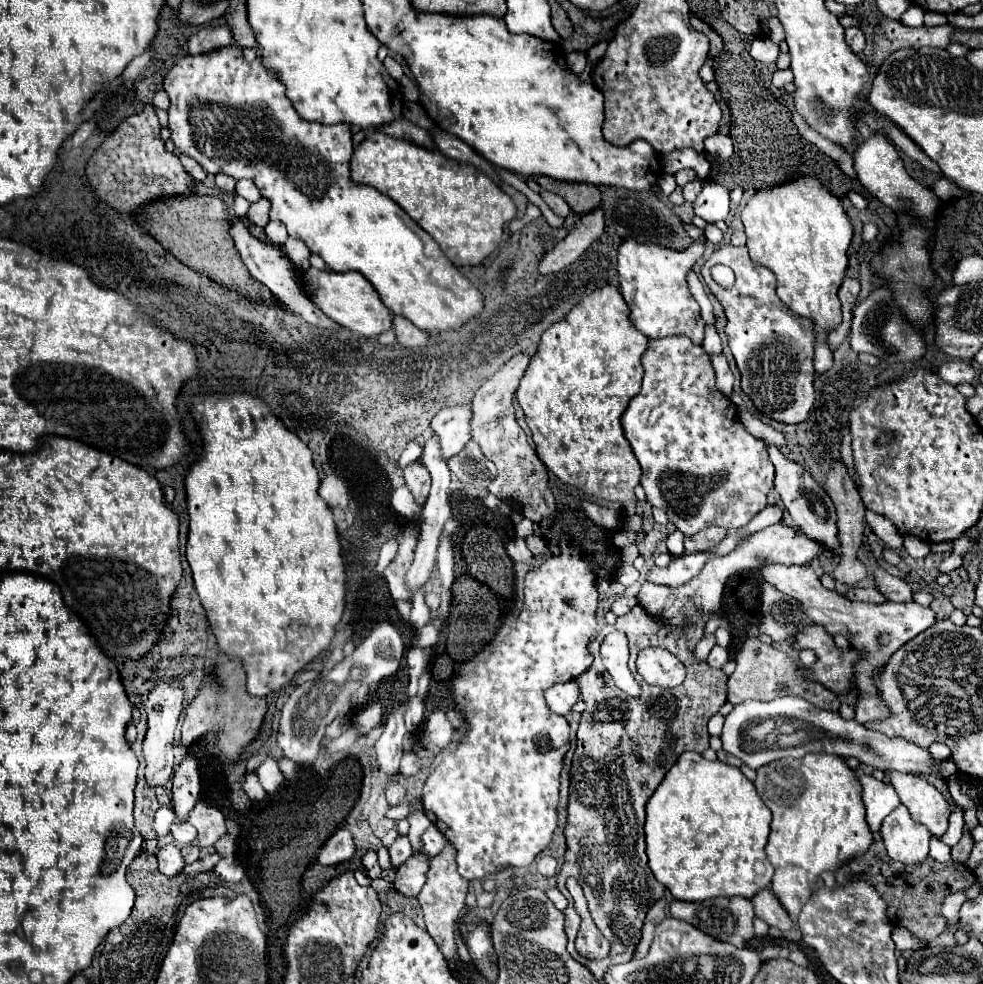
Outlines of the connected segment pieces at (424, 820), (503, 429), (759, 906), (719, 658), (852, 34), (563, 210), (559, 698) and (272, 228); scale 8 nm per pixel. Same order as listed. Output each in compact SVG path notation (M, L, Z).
M414 812L414 814L410 814L408 816L408 822L410 822L410 834L408 834L408 838L410 838L410 842L412 842L412 850L414 852L418 852L420 850L420 836L424 834L424 830L432 824L430 820L428 820L428 816L424 814L424 812Z
M518 354L510 358L484 386L474 394L474 418L472 418L472 434L480 444L482 452L488 460L496 464L496 478L490 482L488 490L502 502L506 502L512 510L518 510L522 516L532 522L540 522L544 516L556 510L554 496L548 488L548 472L542 460L536 456L536 450L528 444L524 430L518 426L514 418L514 394L520 378L524 376L530 364L530 356Z
M770 888L760 890L754 898L752 898L756 916L762 918L768 926L776 926L780 930L792 930L794 922L790 920L788 912L782 910L782 904L778 904L778 896L774 896L774 892L770 892Z
M716 644L716 646L710 650L710 654L708 654L706 660L708 660L710 666L714 666L714 668L722 668L722 666L728 662L728 650Z
M846 28L846 44L852 48L854 54L860 54L866 46L864 32L860 28Z
M540 190L540 196L542 196L542 200L544 200L558 216L568 216L568 214L570 214L570 208L568 208L568 204L564 202L562 196L558 196L558 194L554 194L554 192L548 192L548 190Z
M576 680L574 682L564 682L564 684L556 684L554 688L546 690L544 692L544 698L550 706L552 712L560 714L560 716L566 716L570 712L570 708L578 702L580 698L580 692L578 692L578 684Z
M268 222L264 232L266 232L266 240L270 244L276 244L276 246L282 246L286 242L286 238L288 238L286 226L282 222Z

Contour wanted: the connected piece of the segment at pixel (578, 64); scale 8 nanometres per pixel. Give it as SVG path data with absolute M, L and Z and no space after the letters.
M570 52L566 54L566 64L574 74L582 74L586 68L586 54L584 52Z

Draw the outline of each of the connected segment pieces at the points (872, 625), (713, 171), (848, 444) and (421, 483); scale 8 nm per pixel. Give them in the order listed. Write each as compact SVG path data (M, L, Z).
M762 560L760 572L764 580L778 588L782 594L788 594L790 598L798 600L802 604L804 614L814 622L824 626L830 634L842 634L848 638L848 642L866 652L866 658L858 662L856 666L856 688L864 692L862 698L858 698L856 704L856 722L866 724L868 720L884 718L888 716L886 706L876 694L876 680L880 672L884 670L888 658L910 638L918 636L920 632L928 630L936 622L936 612L932 608L924 608L916 602L882 602L882 604L866 604L866 602L850 602L844 596L836 594L834 590L826 590L818 576L814 574L812 566L782 566L776 562Z
M690 8L700 20L710 24L724 40L724 50L714 58L714 78L718 82L720 94L726 100L730 114L732 114L732 128L730 138L734 140L734 156L726 162L716 156L706 156L710 162L710 180L726 186L728 190L744 188L744 190L762 190L772 188L784 182L790 182L800 176L816 176L832 194L844 200L846 192L856 186L856 182L844 174L838 164L822 154L814 144L806 142L798 128L792 122L792 114L786 108L780 92L772 92L766 86L766 80L756 66L754 58L750 56L752 36L738 34L720 14L718 8Z
M846 424L846 432L842 432L842 448L840 448L840 452L842 452L842 460L846 462L846 466L848 466L848 470L850 470L850 476L852 478L856 478L856 472L854 472L854 460L852 460L852 432L850 432L850 426Z
M410 462L404 468L404 478L406 478L406 486L412 490L412 494L420 502L424 502L430 492L430 472L426 470L426 466L420 462Z

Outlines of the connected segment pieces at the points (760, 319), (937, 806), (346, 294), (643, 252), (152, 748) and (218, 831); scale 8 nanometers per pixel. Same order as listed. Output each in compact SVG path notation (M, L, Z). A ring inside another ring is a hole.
M718 246L702 268L702 280L726 312L728 324L724 332L742 374L742 390L768 418L784 424L806 420L814 404L814 322L804 320L802 324L802 320L782 304L776 296L776 276L768 268L754 264L746 246ZM716 264L724 264L734 270L736 282L732 288L722 288L712 280L710 268Z
M886 772L890 784L896 790L900 802L908 808L912 820L924 824L934 836L942 836L948 828L950 806L944 796L926 780L904 774L904 772Z
M310 268L304 272L304 290L308 298L334 322L340 326L358 332L362 336L378 336L392 328L392 314L382 304L374 286L358 272L332 272L332 270L316 270Z
M634 238L624 240L618 248L618 280L620 280L620 292L630 306L630 320L632 324L650 340L652 338L664 338L664 336L688 336L694 344L702 344L704 340L704 318L700 316L700 306L692 298L688 284L686 284L686 272L692 268L692 264L704 254L706 250L706 238L698 238L686 248L684 252L676 252L670 248L662 248L660 244L642 244Z
M164 684L156 686L148 698L146 712L148 712L148 732L144 738L144 756L146 756L146 782L150 786L162 786L170 780L172 770L174 770L174 730L182 712L182 688L174 684Z
M198 800L196 806L188 814L188 822L198 830L198 846L212 846L220 836L226 834L226 824L224 824L224 814L208 806L204 800Z

